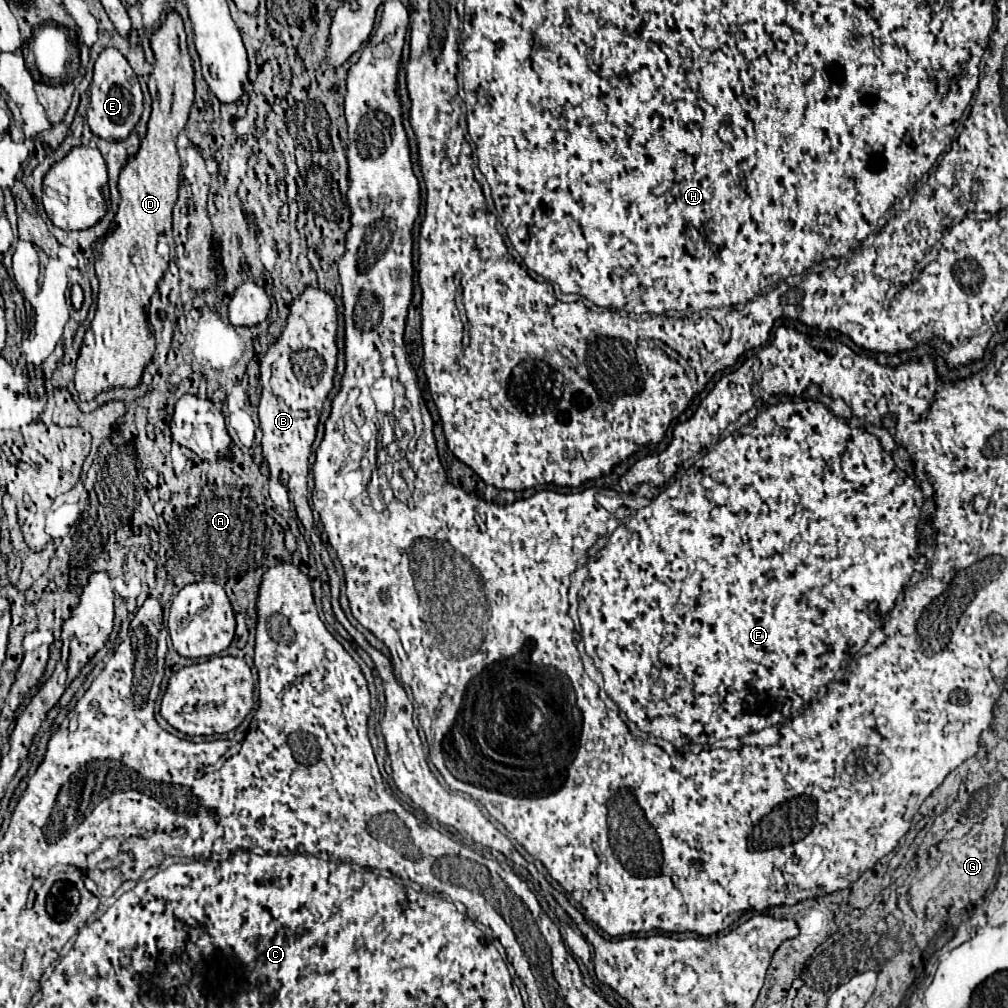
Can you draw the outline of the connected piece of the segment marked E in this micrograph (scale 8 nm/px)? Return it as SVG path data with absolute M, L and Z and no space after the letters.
M113 47L105 49L93 71L93 81L89 89L89 109L87 109L87 123L95 135L109 141L125 141L129 133L139 123L139 117L143 113L143 93L137 81L137 75L129 67L127 59L115 51Z

